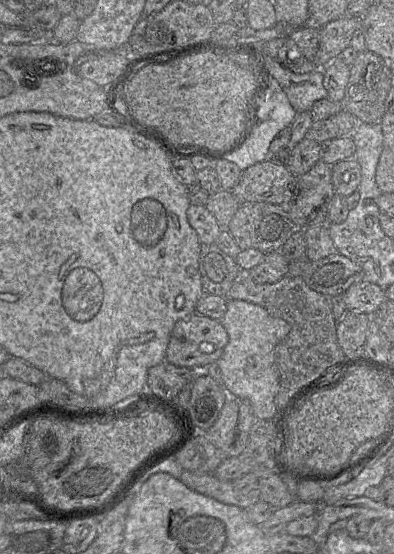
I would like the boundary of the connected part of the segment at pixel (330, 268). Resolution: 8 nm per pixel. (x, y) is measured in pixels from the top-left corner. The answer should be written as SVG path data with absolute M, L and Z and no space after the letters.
M338 252L307 262L302 278L313 290L331 297L342 296L353 284L363 281L362 268Z

